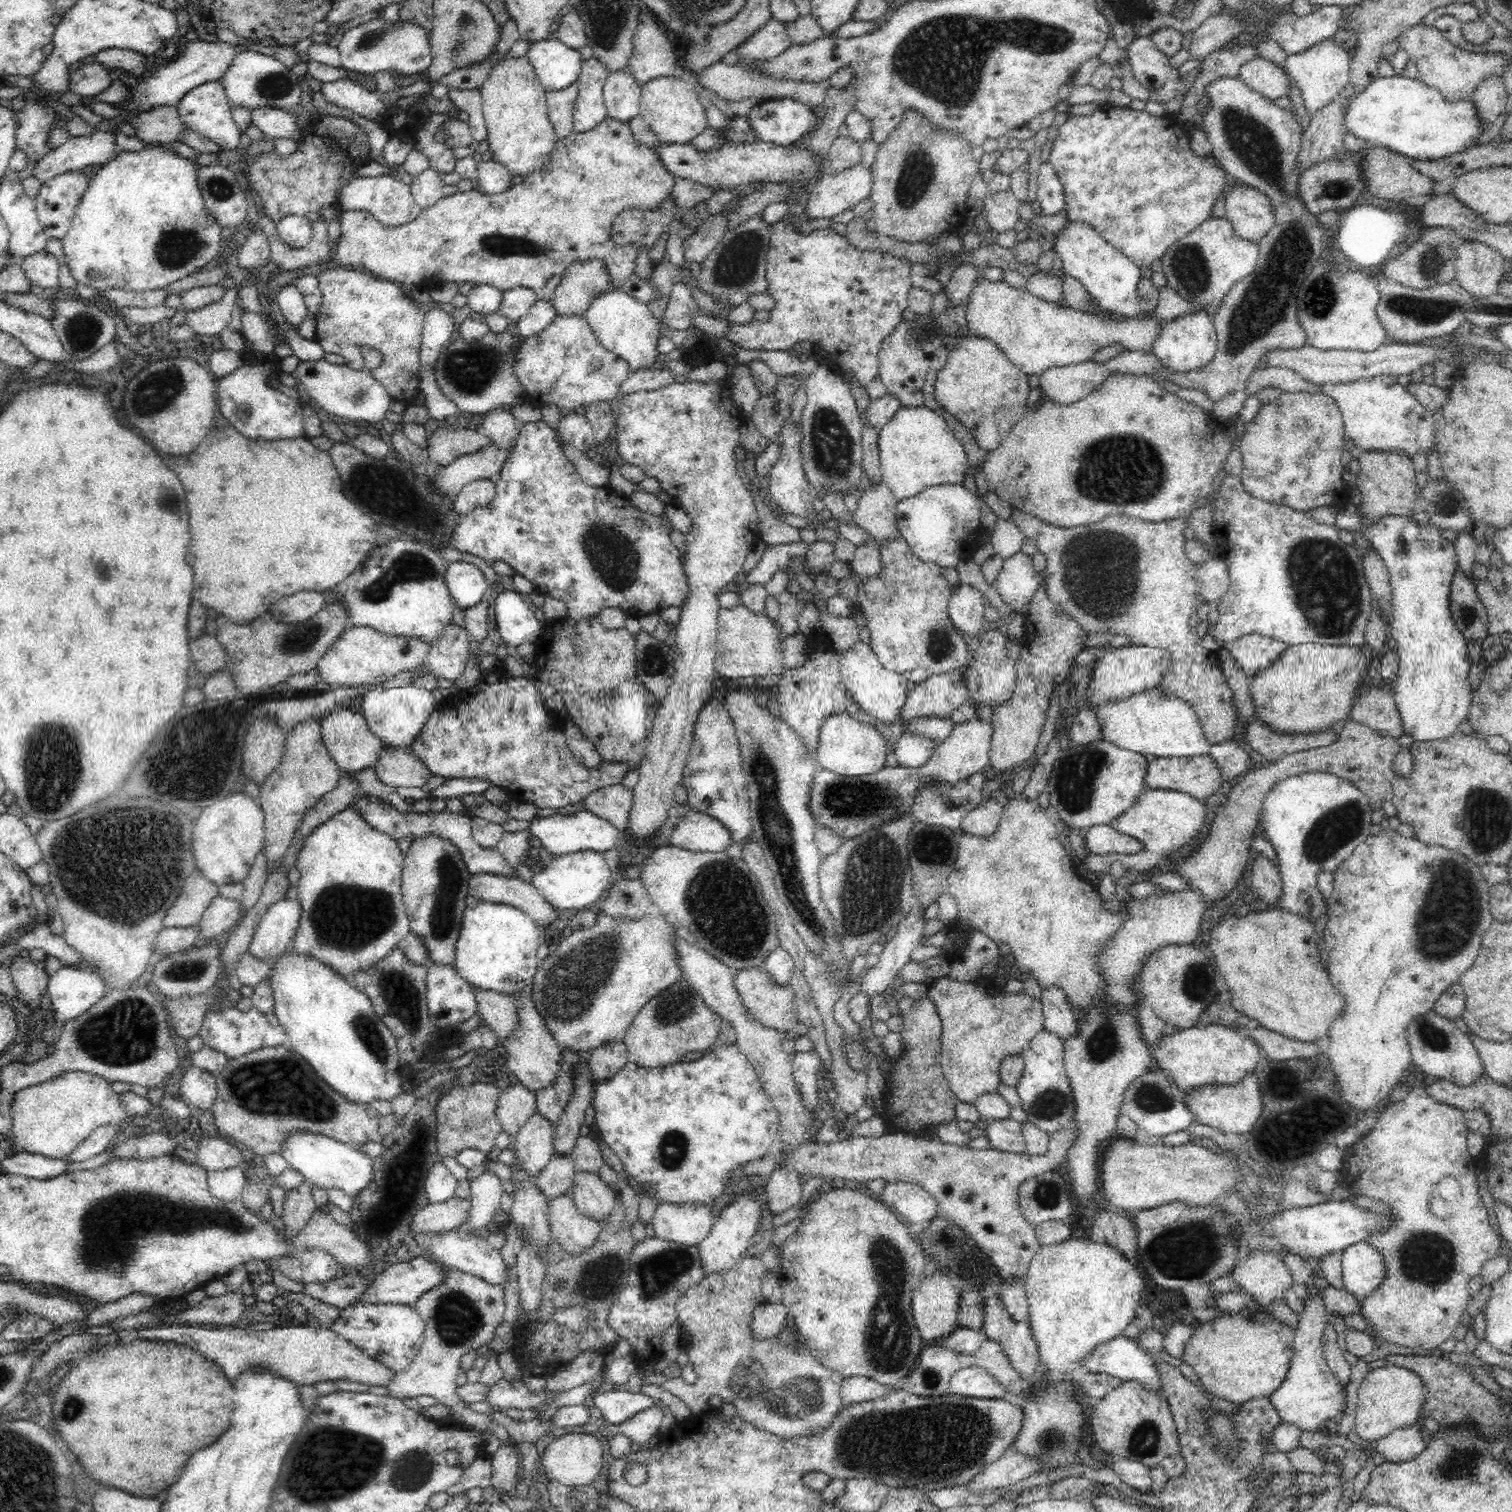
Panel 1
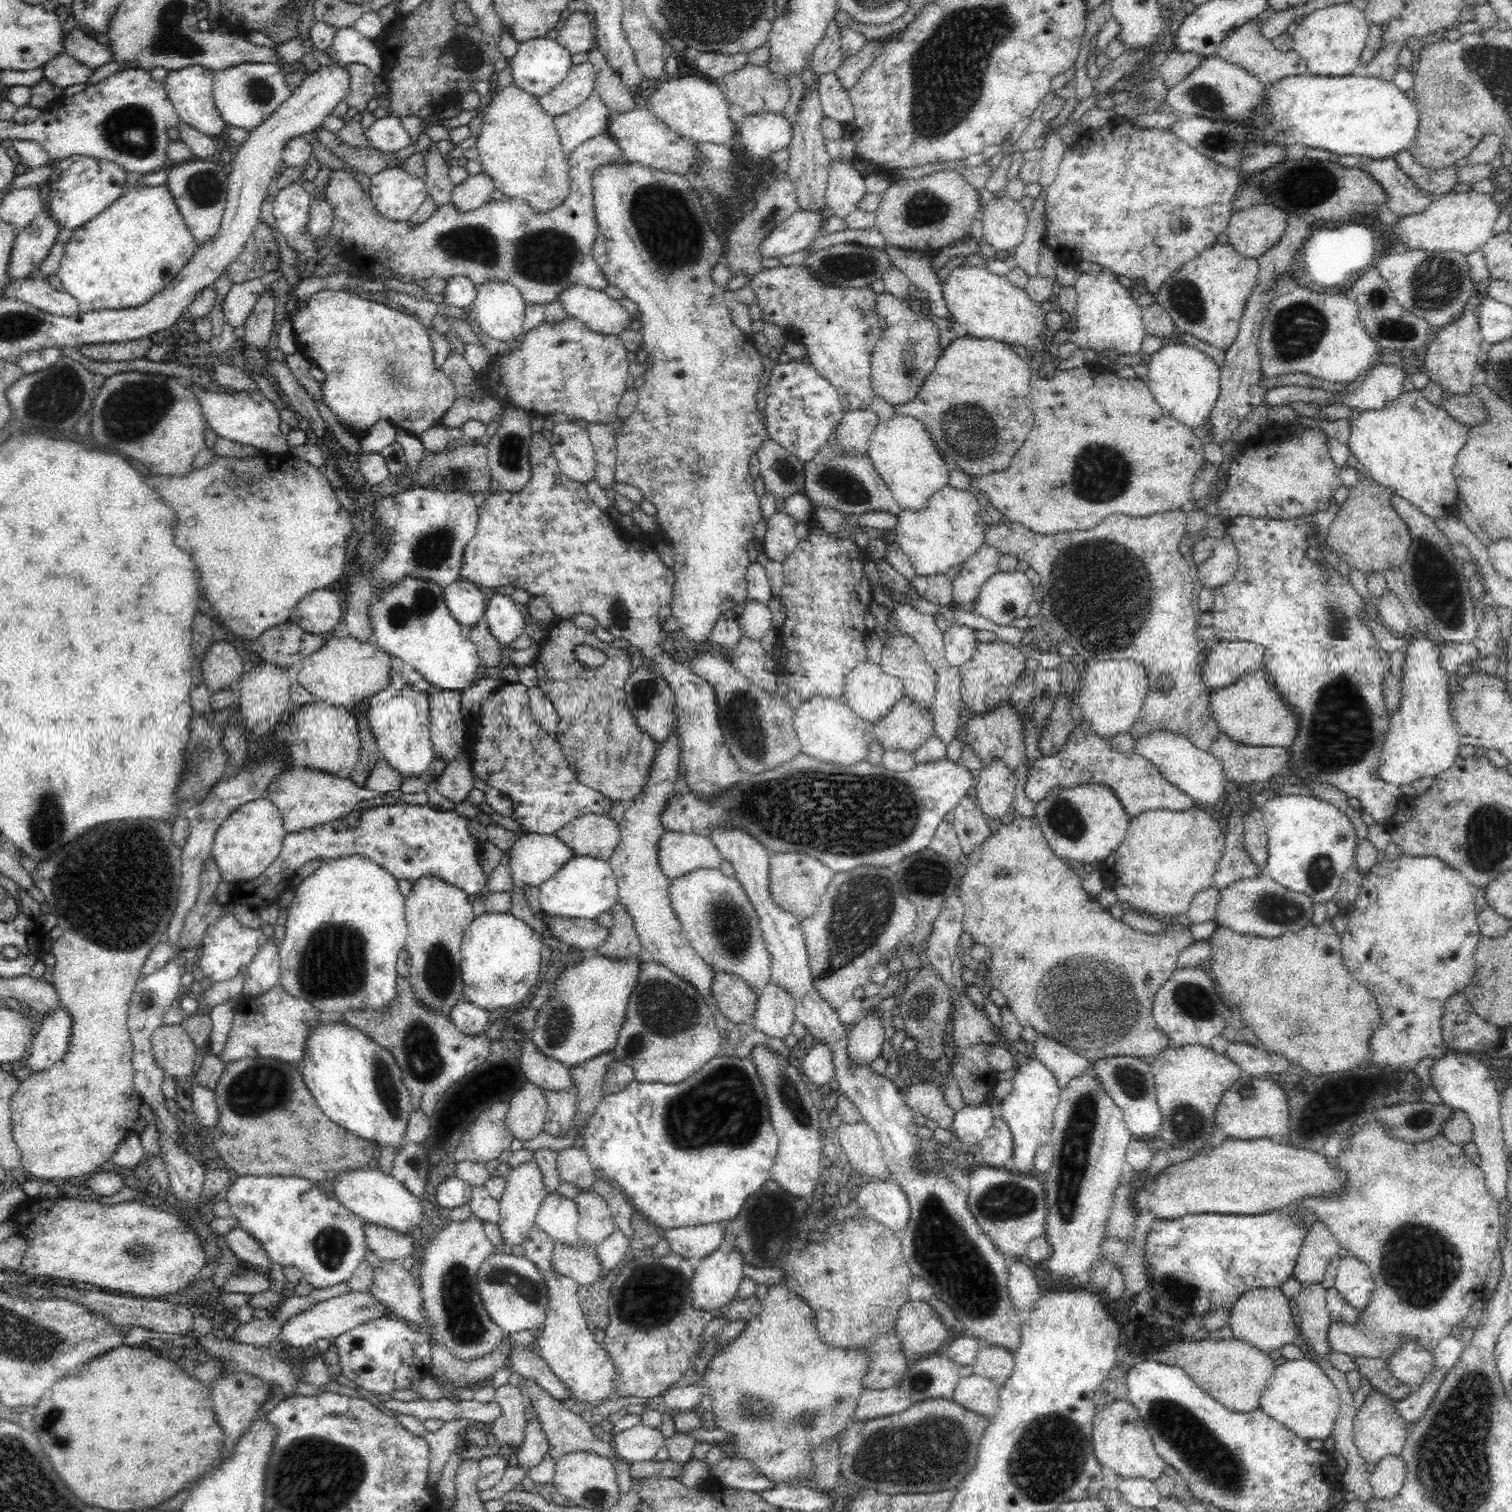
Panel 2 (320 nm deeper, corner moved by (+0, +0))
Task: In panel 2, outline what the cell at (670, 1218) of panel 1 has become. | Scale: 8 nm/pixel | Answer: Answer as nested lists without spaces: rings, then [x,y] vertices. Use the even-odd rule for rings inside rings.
[[[724,1224],[688,1226],[661,1231],[674,1253],[682,1258],[706,1258],[724,1242]]]

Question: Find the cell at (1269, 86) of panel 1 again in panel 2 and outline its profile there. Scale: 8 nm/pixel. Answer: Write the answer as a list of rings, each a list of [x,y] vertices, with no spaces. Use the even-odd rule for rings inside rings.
[[[1250,18],[1248,22],[1244,22],[1242,26],[1238,26],[1236,30],[1232,30],[1230,34],[1220,43],[1217,48],[1216,56],[1224,59],[1226,62],[1240,65],[1250,74],[1256,75],[1261,83],[1270,84],[1276,82],[1284,76],[1308,74],[1309,68],[1307,62],[1297,52],[1278,51],[1273,45],[1273,41],[1268,40],[1260,30],[1260,21]]]

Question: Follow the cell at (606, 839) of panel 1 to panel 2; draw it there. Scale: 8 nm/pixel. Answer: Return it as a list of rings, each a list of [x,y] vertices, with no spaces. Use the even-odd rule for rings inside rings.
[[[519,834],[509,850],[508,871],[512,877],[512,889],[526,886],[539,888],[573,856],[568,845],[556,835]]]

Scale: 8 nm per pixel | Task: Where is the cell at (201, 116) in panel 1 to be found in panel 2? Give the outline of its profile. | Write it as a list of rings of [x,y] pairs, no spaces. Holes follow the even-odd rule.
[[[200,65],[184,66],[184,68],[172,69],[163,78],[162,84],[168,98],[171,98],[176,112],[179,114],[180,121],[188,124],[203,134],[214,138],[223,132],[225,123],[213,101],[212,85],[214,71]]]

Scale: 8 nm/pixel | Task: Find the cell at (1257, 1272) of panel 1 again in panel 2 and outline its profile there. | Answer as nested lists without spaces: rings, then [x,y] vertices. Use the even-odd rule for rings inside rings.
[[[1279,1287],[1259,1288],[1241,1294],[1231,1308],[1229,1327],[1234,1339],[1250,1343],[1266,1355],[1288,1344],[1294,1344],[1298,1332],[1293,1301],[1284,1297]]]

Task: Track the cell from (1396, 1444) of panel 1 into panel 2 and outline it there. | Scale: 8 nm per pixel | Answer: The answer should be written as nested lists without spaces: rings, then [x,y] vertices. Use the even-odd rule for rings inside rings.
[[[1388,1455],[1377,1462],[1369,1476],[1374,1499],[1393,1499],[1403,1487],[1406,1474],[1404,1459],[1396,1455]]]

